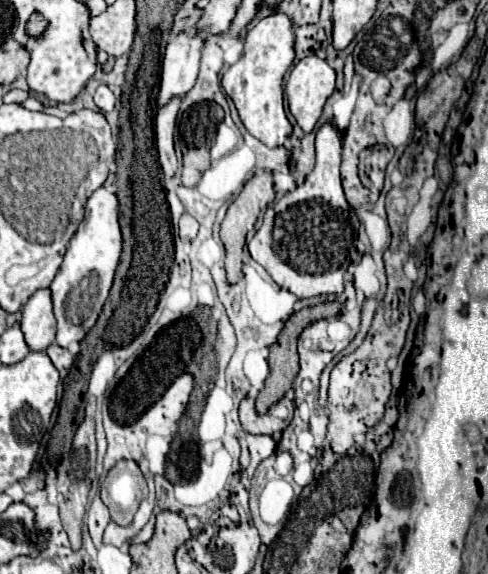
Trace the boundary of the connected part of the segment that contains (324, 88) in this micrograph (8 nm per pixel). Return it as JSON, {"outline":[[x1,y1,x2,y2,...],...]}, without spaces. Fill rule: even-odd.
{"outline":[[307,56,291,70,285,84,289,110,303,132,311,132,321,116,325,100,335,90,335,70,317,56]]}

